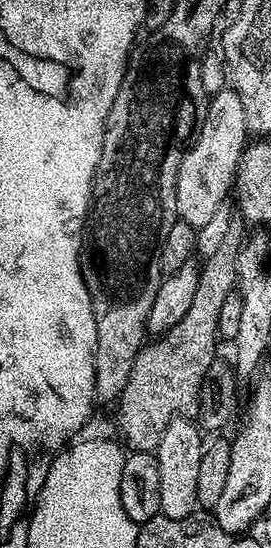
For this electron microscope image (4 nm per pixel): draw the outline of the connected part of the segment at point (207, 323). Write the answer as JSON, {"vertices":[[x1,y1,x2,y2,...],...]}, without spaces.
{"vertices":[[233,219,229,223,229,232,221,242,221,248,202,262,197,295,193,295,193,303,189,306,189,311,185,311,185,319,181,319,177,327,173,327,168,333,152,340,155,341,152,345,151,342,144,344,143,350,137,355,133,371,129,371,125,391,121,391,117,402,118,436,125,442,128,450,137,453,152,452,161,443,165,427,169,427,175,417,194,418,198,414,205,371,209,371,209,367,217,360,217,318,225,298,236,292,235,272,237,255,245,240,243,229,245,230,245,225,242,220]]}

